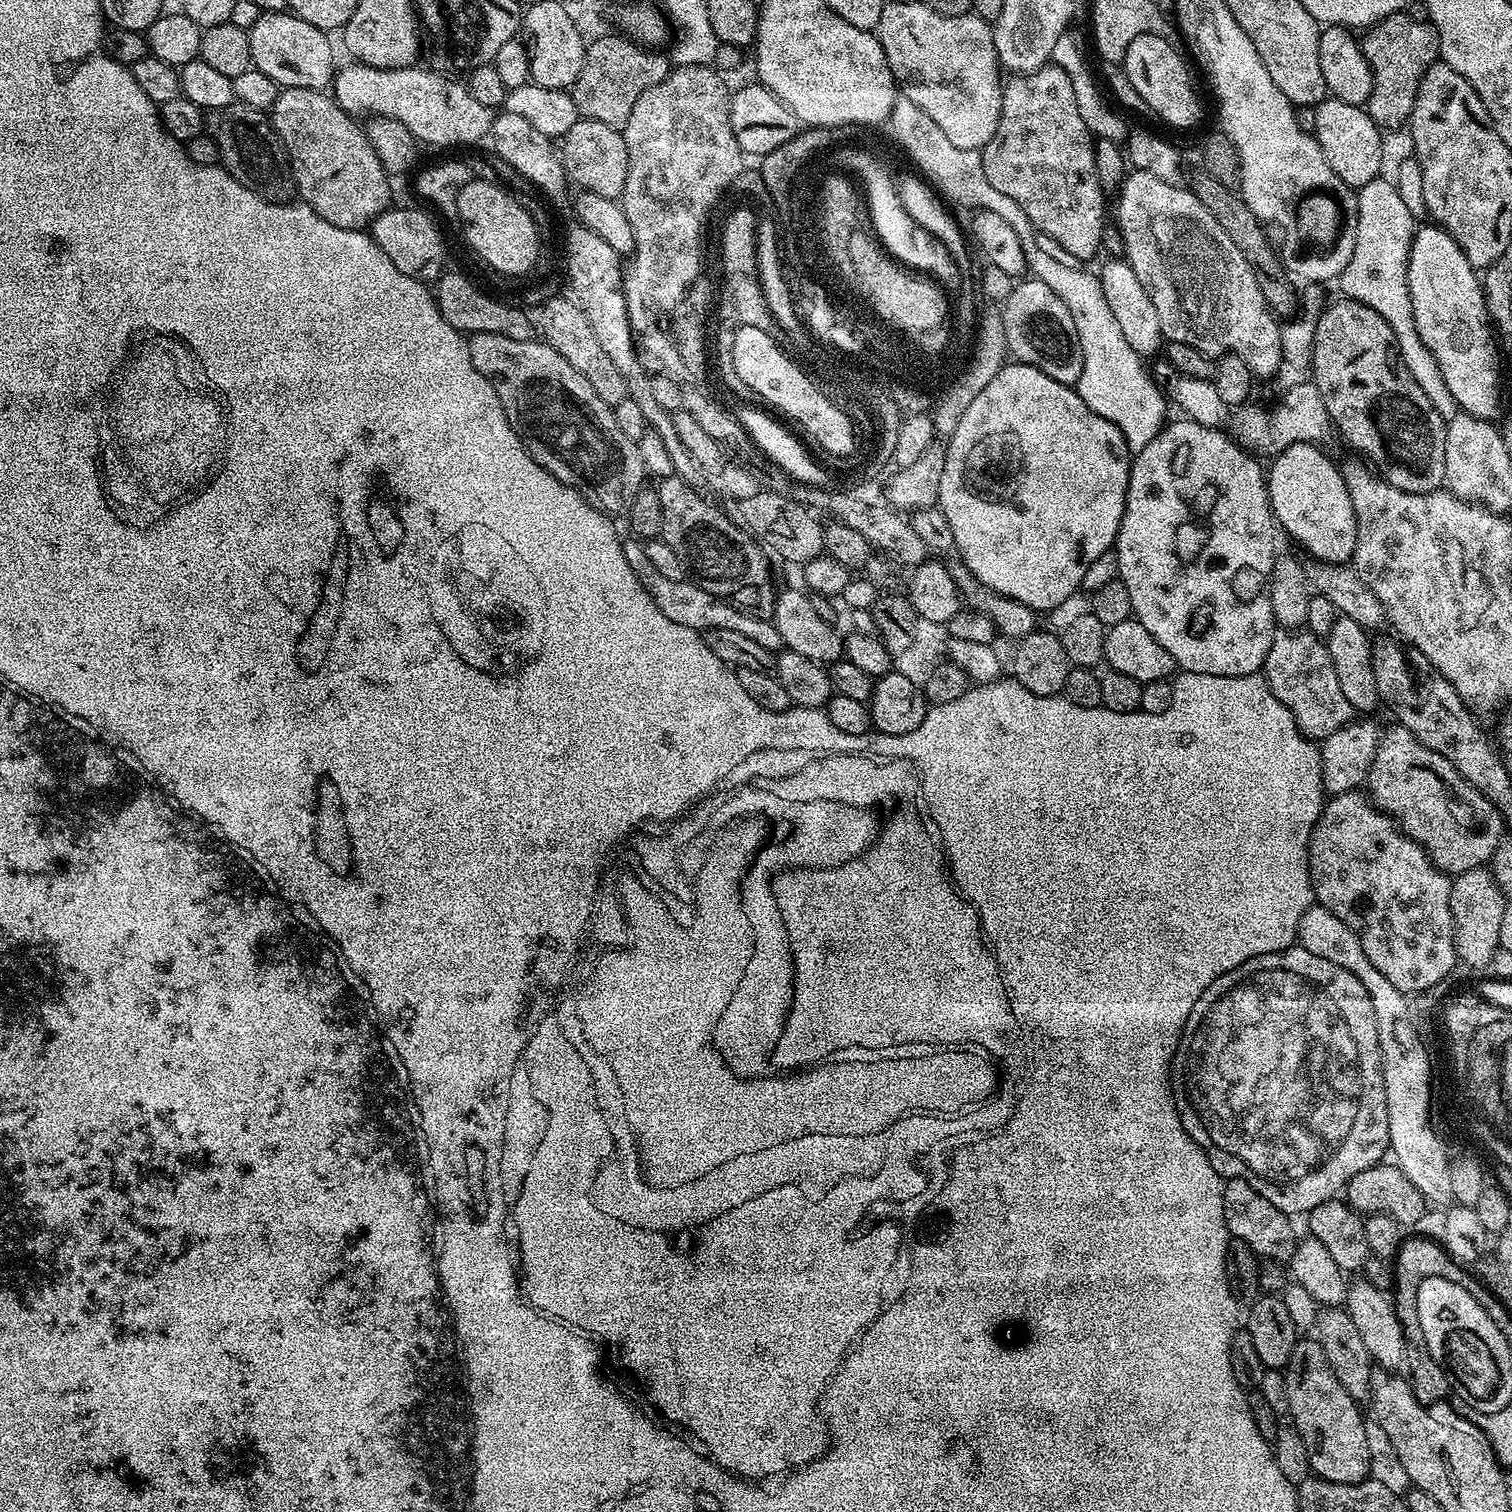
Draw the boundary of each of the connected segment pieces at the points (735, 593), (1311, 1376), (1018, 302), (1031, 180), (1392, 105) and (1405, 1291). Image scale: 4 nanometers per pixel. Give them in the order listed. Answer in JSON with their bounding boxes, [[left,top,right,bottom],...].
[[659,474,778,617],[1282,1338,1372,1482],[1002,278,1084,386],[982,62,1106,262],[1362,12,1440,130],[1394,1236,1476,1368]]

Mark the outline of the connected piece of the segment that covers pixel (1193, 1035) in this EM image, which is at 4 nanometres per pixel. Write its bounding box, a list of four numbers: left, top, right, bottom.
[1172,946,1389,1214]

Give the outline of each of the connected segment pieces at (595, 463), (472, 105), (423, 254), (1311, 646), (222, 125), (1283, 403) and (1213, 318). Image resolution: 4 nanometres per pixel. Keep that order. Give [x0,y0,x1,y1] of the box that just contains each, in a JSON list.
[[467,332,646,514],[332,62,493,146],[370,206,445,282],[1262,631,1354,742],[205,102,292,202],[1231,382,1334,454],[1114,170,1282,377]]

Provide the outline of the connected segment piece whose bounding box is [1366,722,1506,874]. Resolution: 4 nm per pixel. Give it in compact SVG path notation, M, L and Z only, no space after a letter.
M1399 722L1393 723L1393 728L1385 727L1380 733L1374 762L1368 771L1366 792L1380 811L1388 813L1399 824L1401 832L1414 842L1423 844L1441 872L1455 874L1487 865L1506 836L1504 818L1494 804L1458 772L1450 758L1444 758L1438 750L1418 742L1418 738L1414 738L1414 734Z

